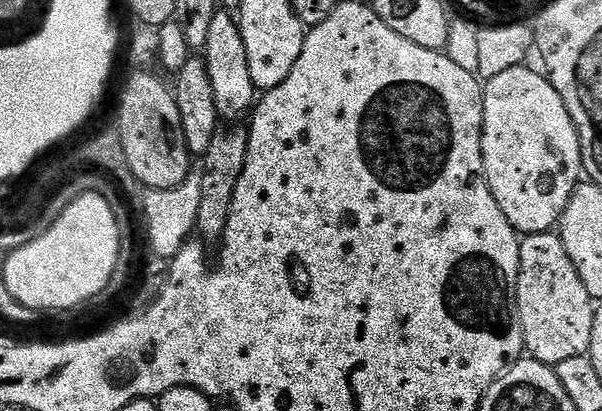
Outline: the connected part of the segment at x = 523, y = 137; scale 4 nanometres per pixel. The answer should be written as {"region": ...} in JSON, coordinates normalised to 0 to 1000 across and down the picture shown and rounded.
{"region":[[[880,158],[841,168],[807,195],[802,217],[802,399],[812,460],[832,499],[832,518],[864,574],[915,562],[939,518],[939,499],[952,479],[955,457],[970,433],[968,375],[952,285],[932,246],[932,226],[919,217],[907,180],[887,173]]]}

